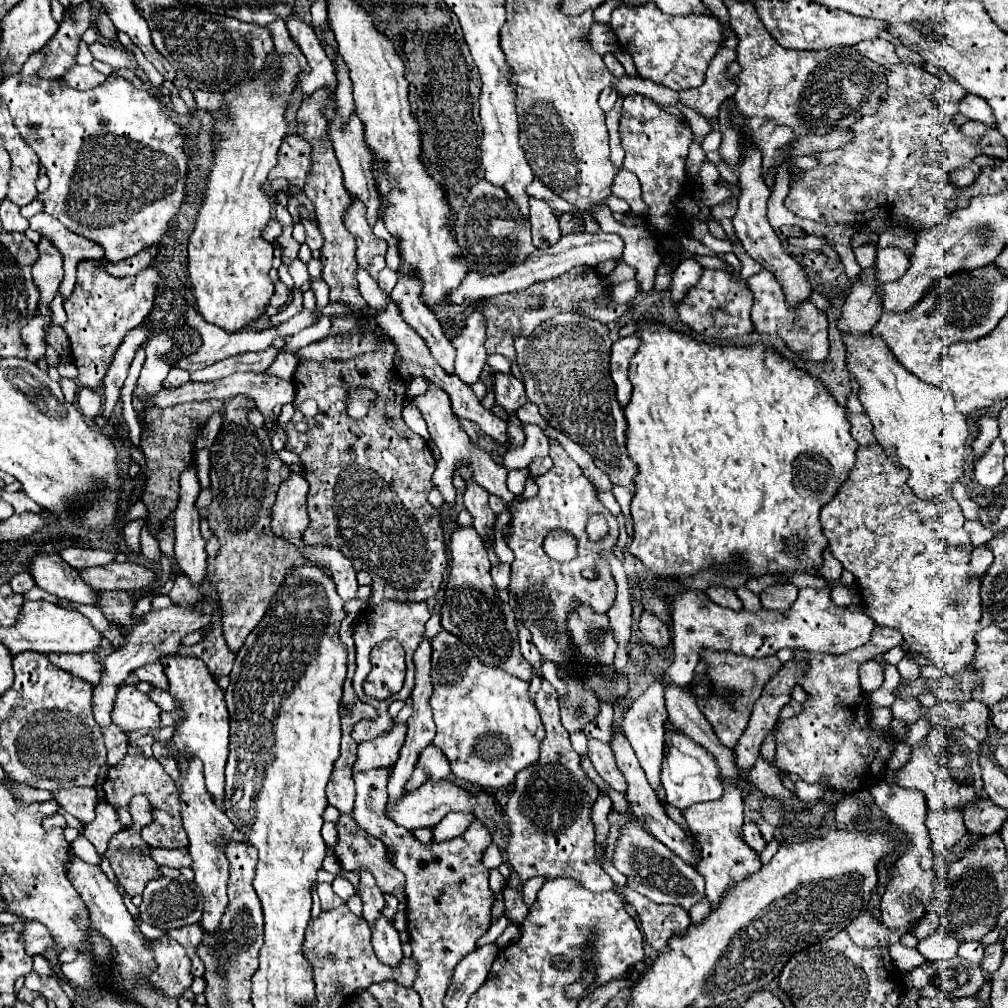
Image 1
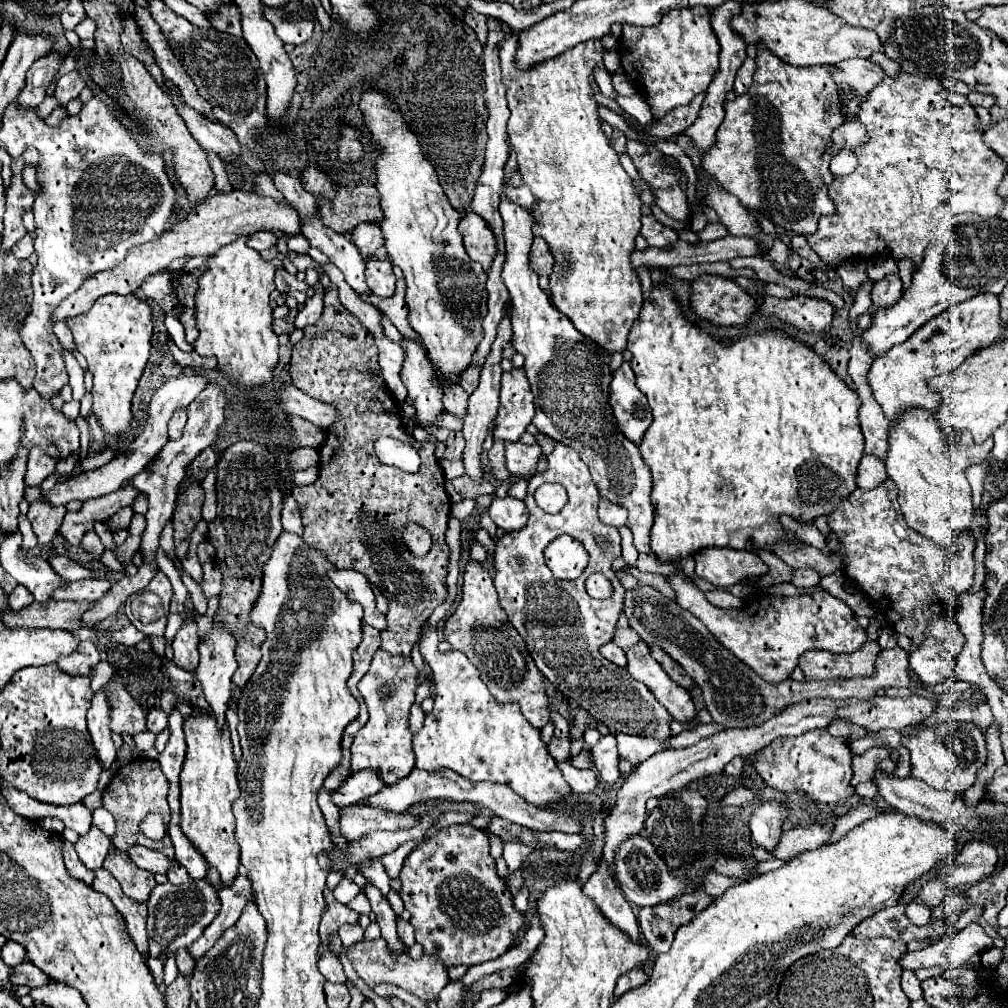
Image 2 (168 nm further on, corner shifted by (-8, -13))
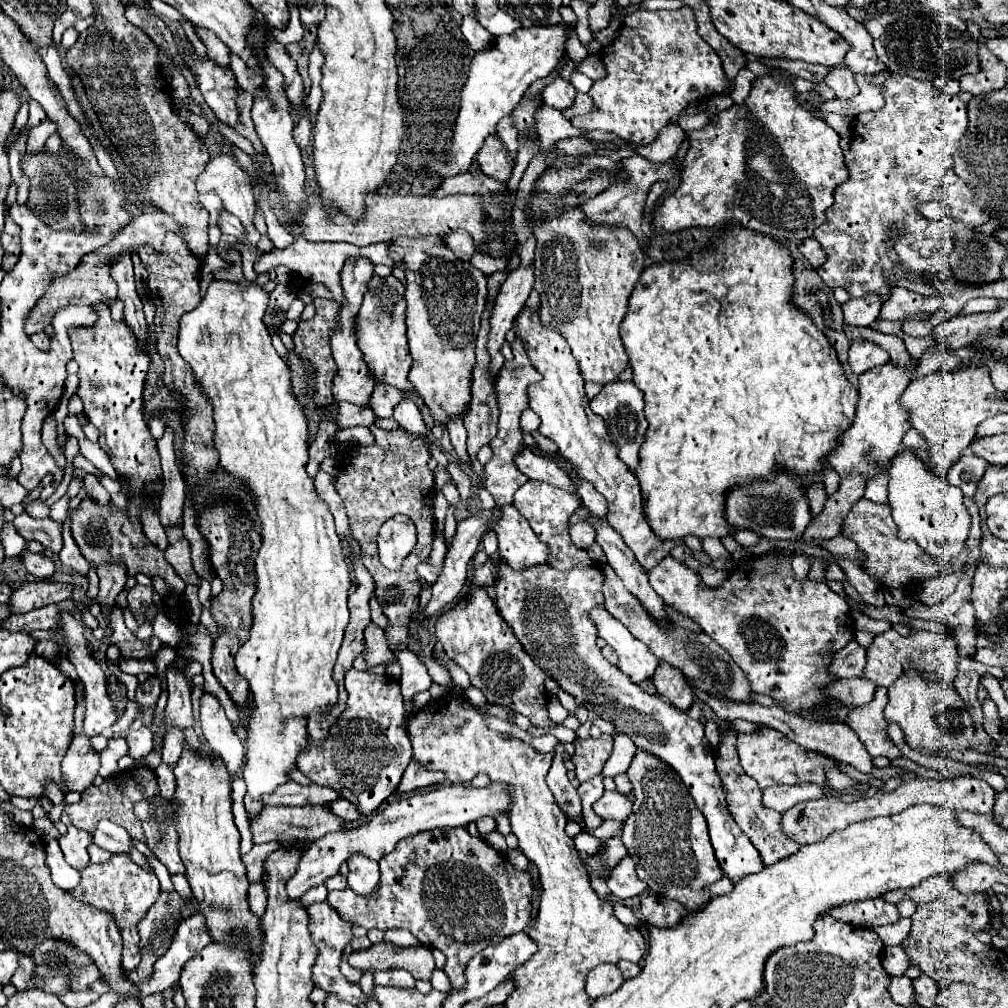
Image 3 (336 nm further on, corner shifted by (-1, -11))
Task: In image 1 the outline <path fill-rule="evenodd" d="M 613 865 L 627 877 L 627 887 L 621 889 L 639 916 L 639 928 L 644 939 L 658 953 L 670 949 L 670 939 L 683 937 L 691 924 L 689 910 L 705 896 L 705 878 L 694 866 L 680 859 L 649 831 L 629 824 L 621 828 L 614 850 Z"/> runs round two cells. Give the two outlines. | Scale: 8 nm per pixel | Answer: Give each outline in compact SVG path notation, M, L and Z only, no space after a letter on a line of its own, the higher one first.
M629 824L621 828L613 857L612 863L616 871L627 877L627 887L656 904L672 904L689 912L705 896L705 878L702 873L672 853L670 848L653 838L642 827Z
M632 888L621 889L639 916L639 928L644 939L658 953L670 949L670 939L683 937L691 924L688 912L672 904L656 904Z

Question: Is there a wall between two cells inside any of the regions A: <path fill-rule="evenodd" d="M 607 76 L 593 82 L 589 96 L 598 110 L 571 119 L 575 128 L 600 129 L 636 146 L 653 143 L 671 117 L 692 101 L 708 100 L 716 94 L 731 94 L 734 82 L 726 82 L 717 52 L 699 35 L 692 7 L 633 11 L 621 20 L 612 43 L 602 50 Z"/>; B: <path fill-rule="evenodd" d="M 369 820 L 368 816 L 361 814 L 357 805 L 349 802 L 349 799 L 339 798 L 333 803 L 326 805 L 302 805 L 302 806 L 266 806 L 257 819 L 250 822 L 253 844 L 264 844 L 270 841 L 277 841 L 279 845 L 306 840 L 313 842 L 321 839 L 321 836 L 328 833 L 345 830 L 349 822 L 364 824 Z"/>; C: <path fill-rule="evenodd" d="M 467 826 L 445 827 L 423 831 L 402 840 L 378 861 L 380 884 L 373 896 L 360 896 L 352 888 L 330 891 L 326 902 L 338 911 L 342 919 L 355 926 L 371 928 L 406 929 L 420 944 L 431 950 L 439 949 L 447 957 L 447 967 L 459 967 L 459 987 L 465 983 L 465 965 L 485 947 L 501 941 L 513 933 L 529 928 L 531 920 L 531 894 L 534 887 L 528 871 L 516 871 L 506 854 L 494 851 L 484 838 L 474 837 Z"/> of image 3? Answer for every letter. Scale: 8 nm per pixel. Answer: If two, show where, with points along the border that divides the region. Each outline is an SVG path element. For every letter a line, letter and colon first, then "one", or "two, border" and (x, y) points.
A: one
B: two, border (328, 804), (327, 806), (334, 813), (348, 822)
C: one

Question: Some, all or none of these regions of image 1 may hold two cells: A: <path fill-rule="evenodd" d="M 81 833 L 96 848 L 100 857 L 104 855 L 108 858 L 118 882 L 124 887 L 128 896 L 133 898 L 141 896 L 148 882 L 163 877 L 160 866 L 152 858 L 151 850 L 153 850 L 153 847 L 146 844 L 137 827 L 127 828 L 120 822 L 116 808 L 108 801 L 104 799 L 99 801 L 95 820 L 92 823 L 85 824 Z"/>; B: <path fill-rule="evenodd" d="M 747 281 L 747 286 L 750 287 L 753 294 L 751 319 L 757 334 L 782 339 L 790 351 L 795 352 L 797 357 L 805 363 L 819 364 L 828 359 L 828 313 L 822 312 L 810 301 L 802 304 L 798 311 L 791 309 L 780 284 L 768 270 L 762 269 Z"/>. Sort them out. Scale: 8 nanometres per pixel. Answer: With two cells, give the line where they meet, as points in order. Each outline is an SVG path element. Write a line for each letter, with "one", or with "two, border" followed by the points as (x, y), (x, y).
A: two, border (124, 827), (109, 840), (103, 854)
B: one

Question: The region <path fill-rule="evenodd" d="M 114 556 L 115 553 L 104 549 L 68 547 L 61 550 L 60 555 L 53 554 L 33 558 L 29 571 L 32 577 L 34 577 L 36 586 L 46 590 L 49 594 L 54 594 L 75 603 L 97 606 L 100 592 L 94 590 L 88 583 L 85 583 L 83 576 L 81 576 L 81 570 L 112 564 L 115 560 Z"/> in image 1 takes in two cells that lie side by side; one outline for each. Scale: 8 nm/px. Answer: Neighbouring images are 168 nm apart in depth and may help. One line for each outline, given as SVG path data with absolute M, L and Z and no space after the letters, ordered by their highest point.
M68 547L61 550L60 555L76 570L85 570L92 567L102 567L114 562L115 553L104 549L84 547Z
M58 554L37 556L31 560L30 574L36 586L60 598L79 604L99 603L99 591L85 583L81 571L72 568Z

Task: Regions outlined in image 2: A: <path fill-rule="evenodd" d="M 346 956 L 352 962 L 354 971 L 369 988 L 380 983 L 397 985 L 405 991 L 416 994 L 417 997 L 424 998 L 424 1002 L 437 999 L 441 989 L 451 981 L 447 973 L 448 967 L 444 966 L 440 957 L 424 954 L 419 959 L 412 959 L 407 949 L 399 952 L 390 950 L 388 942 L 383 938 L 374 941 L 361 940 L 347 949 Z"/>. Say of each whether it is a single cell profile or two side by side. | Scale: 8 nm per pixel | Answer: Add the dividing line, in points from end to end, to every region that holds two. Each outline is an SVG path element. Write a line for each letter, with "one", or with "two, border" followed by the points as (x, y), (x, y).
A: one

